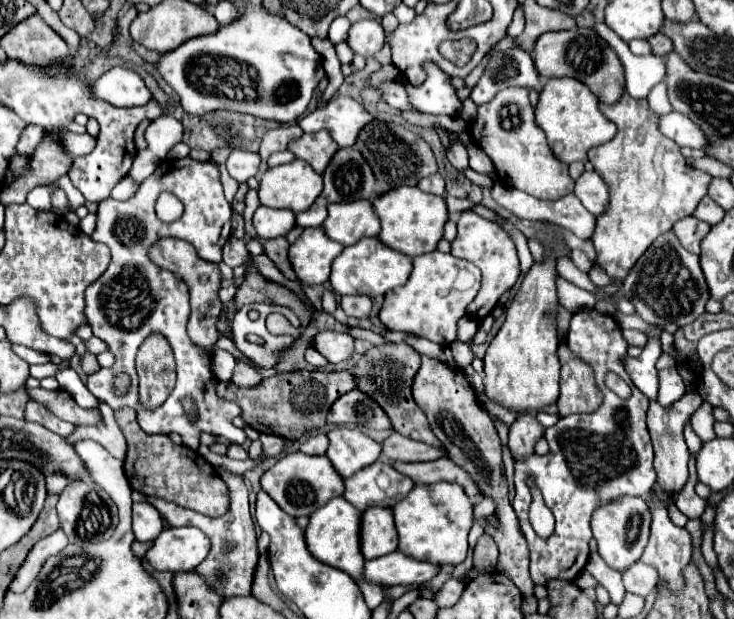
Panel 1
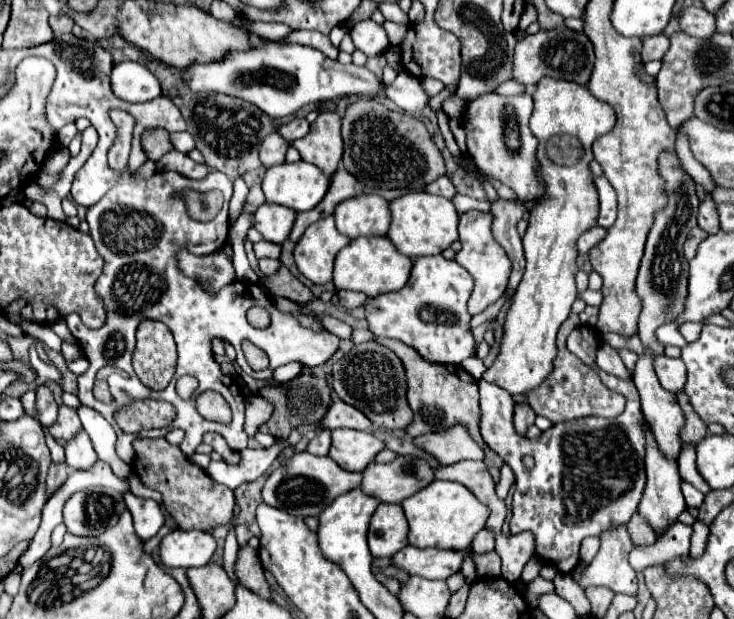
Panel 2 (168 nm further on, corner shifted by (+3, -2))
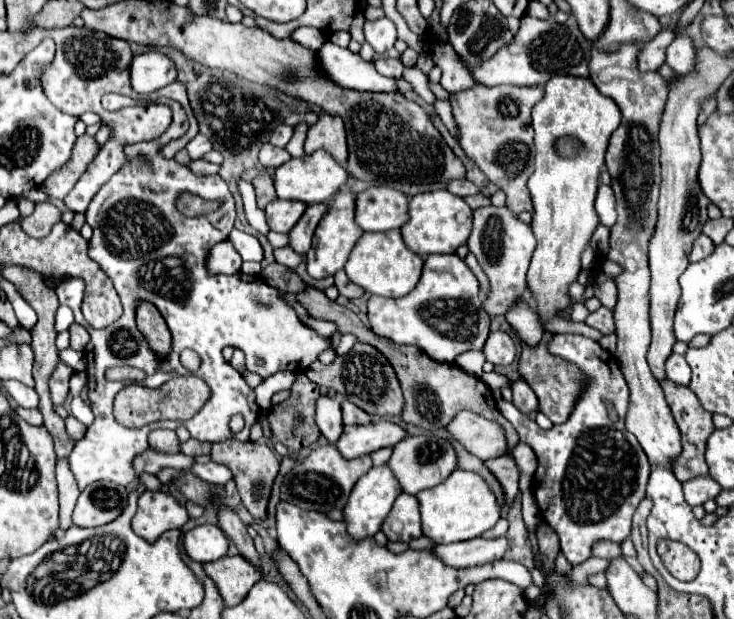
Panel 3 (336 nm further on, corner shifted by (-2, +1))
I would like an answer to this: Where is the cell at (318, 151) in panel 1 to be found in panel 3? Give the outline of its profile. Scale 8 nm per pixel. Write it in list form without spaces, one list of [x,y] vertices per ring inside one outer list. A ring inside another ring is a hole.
[[[322,112],[318,122],[308,128],[304,150],[306,154],[326,150],[328,154],[334,156],[338,164],[344,164],[348,158],[348,150],[346,150],[346,130],[342,118]]]

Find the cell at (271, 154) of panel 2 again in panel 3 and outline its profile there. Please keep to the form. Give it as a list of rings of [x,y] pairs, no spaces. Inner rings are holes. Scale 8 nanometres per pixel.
[[[264,144],[262,150],[260,150],[260,162],[264,166],[272,166],[272,168],[278,168],[280,164],[288,162],[292,156],[284,150],[284,148],[278,148],[278,146],[272,146],[272,144]]]

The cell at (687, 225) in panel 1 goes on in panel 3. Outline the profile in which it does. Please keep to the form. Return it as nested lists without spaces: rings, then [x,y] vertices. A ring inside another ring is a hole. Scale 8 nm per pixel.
[[[700,234],[700,236],[694,240],[692,252],[690,252],[690,262],[698,262],[698,260],[706,258],[712,250],[714,250],[714,242],[712,242],[706,234]]]

